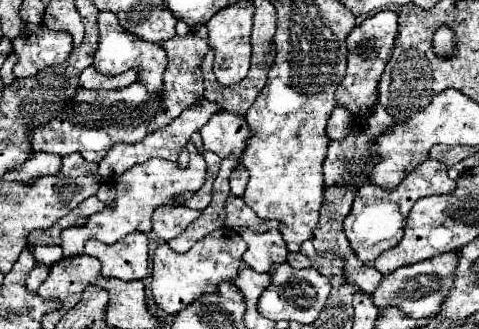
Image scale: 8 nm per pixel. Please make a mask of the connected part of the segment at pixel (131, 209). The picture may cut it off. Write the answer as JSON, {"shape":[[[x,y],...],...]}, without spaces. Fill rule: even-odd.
{"shape":[[[188,141],[186,148],[190,151],[188,169],[182,169],[178,163],[172,163],[172,161],[154,159],[142,165],[134,165],[126,173],[122,173],[116,181],[118,195],[116,195],[114,207],[104,207],[102,211],[90,215],[84,225],[72,225],[68,229],[62,229],[60,247],[64,251],[64,257],[76,257],[78,253],[84,253],[84,243],[90,239],[112,245],[112,243],[118,243],[122,237],[136,233],[136,231],[150,233],[152,231],[150,221],[152,221],[154,209],[168,205],[176,195],[184,191],[198,191],[206,181],[206,163],[191,141]]]}

